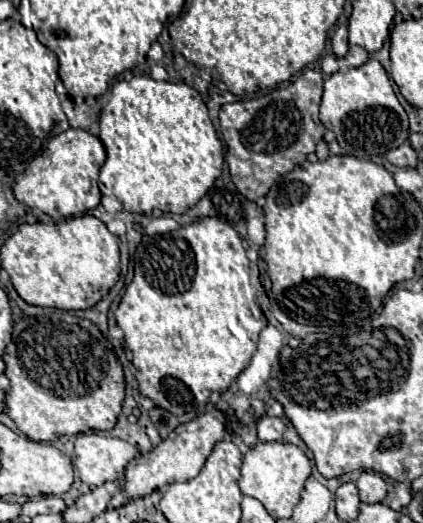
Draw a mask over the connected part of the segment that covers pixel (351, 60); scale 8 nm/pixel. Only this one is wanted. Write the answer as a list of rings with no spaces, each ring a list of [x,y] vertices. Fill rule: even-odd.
[[[350,46],[348,54],[346,54],[346,64],[352,66],[352,68],[358,68],[358,66],[362,66],[362,64],[368,60],[368,56],[370,56],[370,54],[368,54],[364,48],[360,48],[360,46]]]

